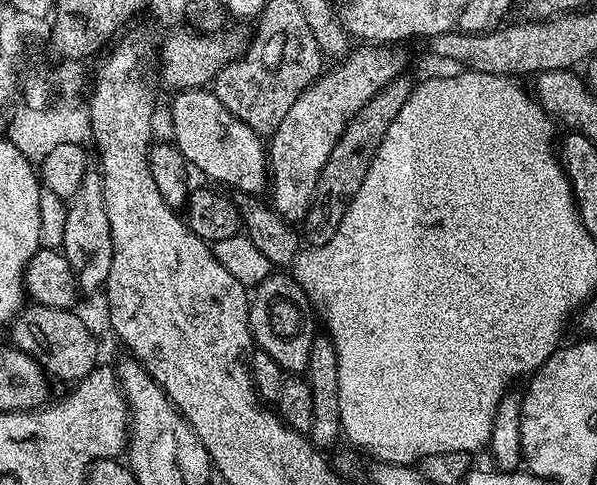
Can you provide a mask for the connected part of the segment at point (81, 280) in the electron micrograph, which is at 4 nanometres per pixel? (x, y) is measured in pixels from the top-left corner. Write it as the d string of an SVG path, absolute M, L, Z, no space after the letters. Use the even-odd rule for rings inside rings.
M97 168L87 169L84 180L80 180L80 188L76 188L74 197L69 199L61 251L66 255L68 264L72 264L78 289L83 295L93 290L101 291L105 287L112 268L112 240L108 228L108 208L104 208L102 171Z

